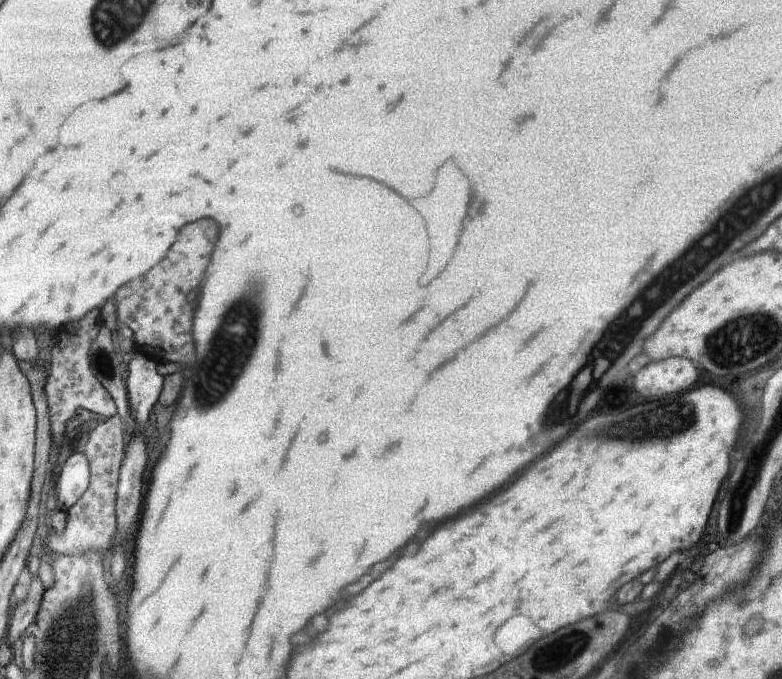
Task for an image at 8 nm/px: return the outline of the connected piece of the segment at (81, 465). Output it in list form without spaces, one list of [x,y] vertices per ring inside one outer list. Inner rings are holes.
[[[84,453],[72,454],[60,470],[56,494],[60,509],[69,509],[85,493],[89,485],[89,462]]]

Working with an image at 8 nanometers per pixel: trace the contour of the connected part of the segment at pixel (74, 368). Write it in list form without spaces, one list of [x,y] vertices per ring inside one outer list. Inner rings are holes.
[[[94,310],[90,313],[90,320],[82,319],[76,324],[70,324],[67,330],[64,330],[58,337],[55,346],[52,348],[52,358],[50,364],[49,377],[45,382],[45,393],[49,398],[50,418],[53,419],[53,435],[55,440],[60,440],[64,434],[66,420],[78,410],[80,404],[86,404],[90,396],[94,396],[94,384],[100,386],[100,381],[92,374],[89,361],[89,350],[91,342],[97,337],[100,330],[100,320],[97,319],[100,314]]]

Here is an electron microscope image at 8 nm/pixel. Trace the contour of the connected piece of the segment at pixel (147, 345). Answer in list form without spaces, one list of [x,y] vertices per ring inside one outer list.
[[[210,218],[186,224],[180,232],[180,242],[176,240],[166,252],[162,264],[154,266],[146,278],[130,282],[114,294],[118,323],[130,326],[137,352],[152,359],[157,364],[172,362],[190,366],[194,362],[194,344],[190,336],[194,306],[188,302],[186,294],[200,286],[200,278],[208,266],[214,240],[218,240],[218,224]]]

